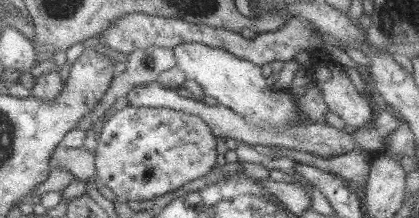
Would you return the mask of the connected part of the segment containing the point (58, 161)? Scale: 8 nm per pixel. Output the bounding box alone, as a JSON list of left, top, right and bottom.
[48,145,95,181]

